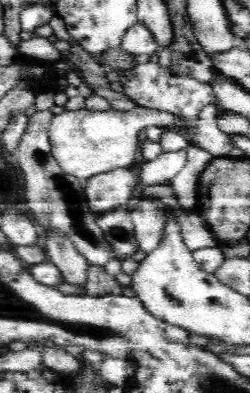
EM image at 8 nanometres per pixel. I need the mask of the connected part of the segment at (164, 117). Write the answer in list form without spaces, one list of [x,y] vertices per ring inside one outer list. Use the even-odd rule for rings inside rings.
[[[142,106],[121,113],[114,109],[107,111],[92,111],[86,107],[79,110],[67,110],[55,114],[49,126],[49,141],[51,144],[51,153],[57,164],[67,174],[86,180],[96,174],[108,173],[112,170],[128,169],[134,163],[134,153],[136,152],[136,143],[138,142],[138,132],[148,124],[154,124],[163,128],[172,128],[182,124],[190,124],[192,120],[198,120],[199,114],[194,116],[176,116],[167,110],[161,108],[148,108]]]

